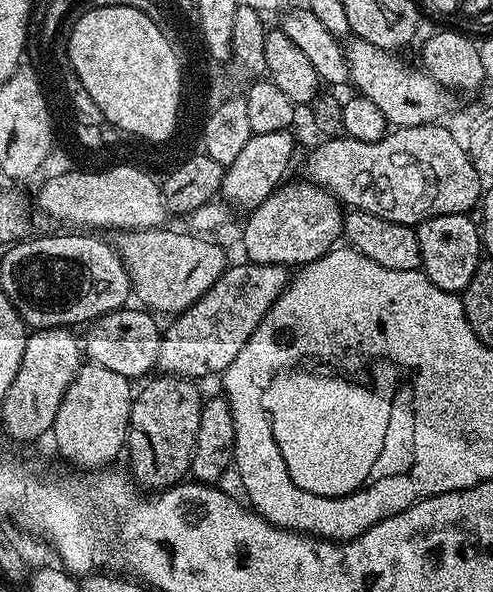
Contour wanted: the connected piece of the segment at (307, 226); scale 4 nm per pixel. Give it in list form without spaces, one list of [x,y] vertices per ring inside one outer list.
[[[290,179],[279,185],[264,203],[249,210],[247,217],[242,245],[246,248],[245,260],[256,265],[301,267],[329,253],[343,236],[343,206],[327,189],[305,179]]]

